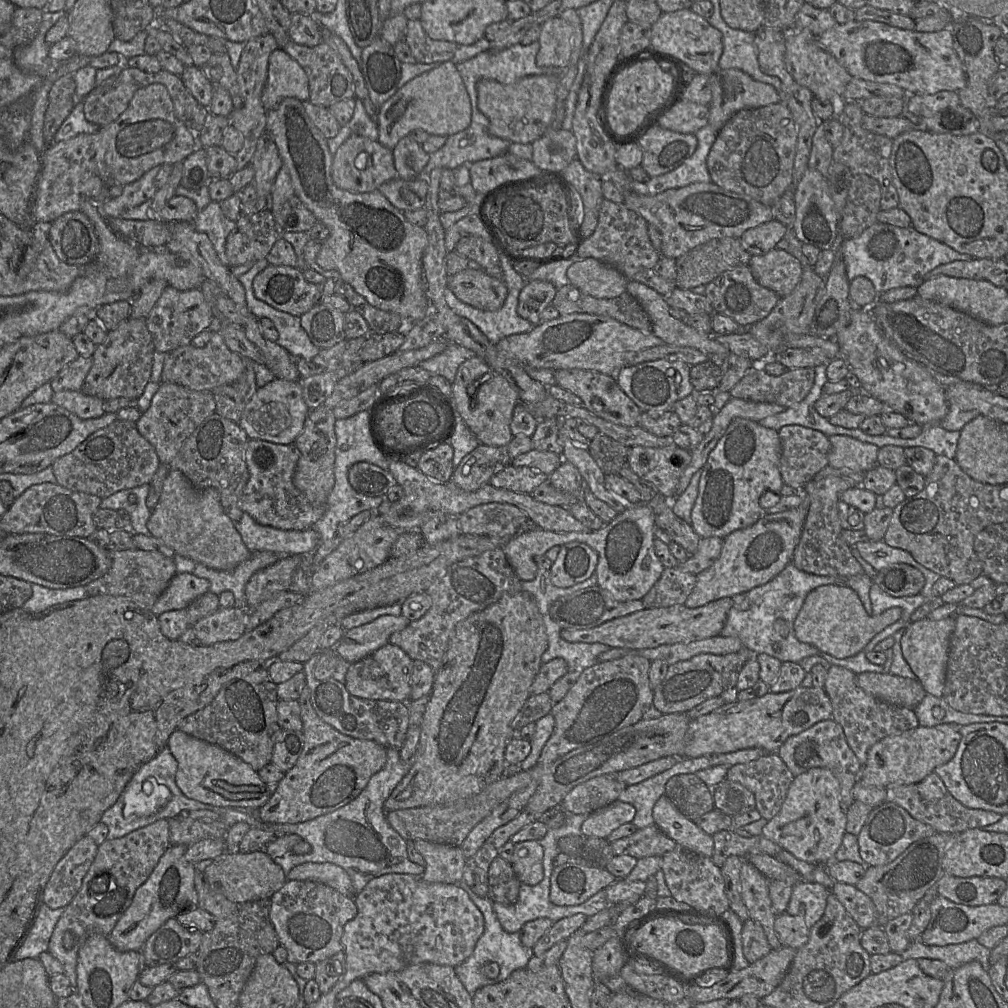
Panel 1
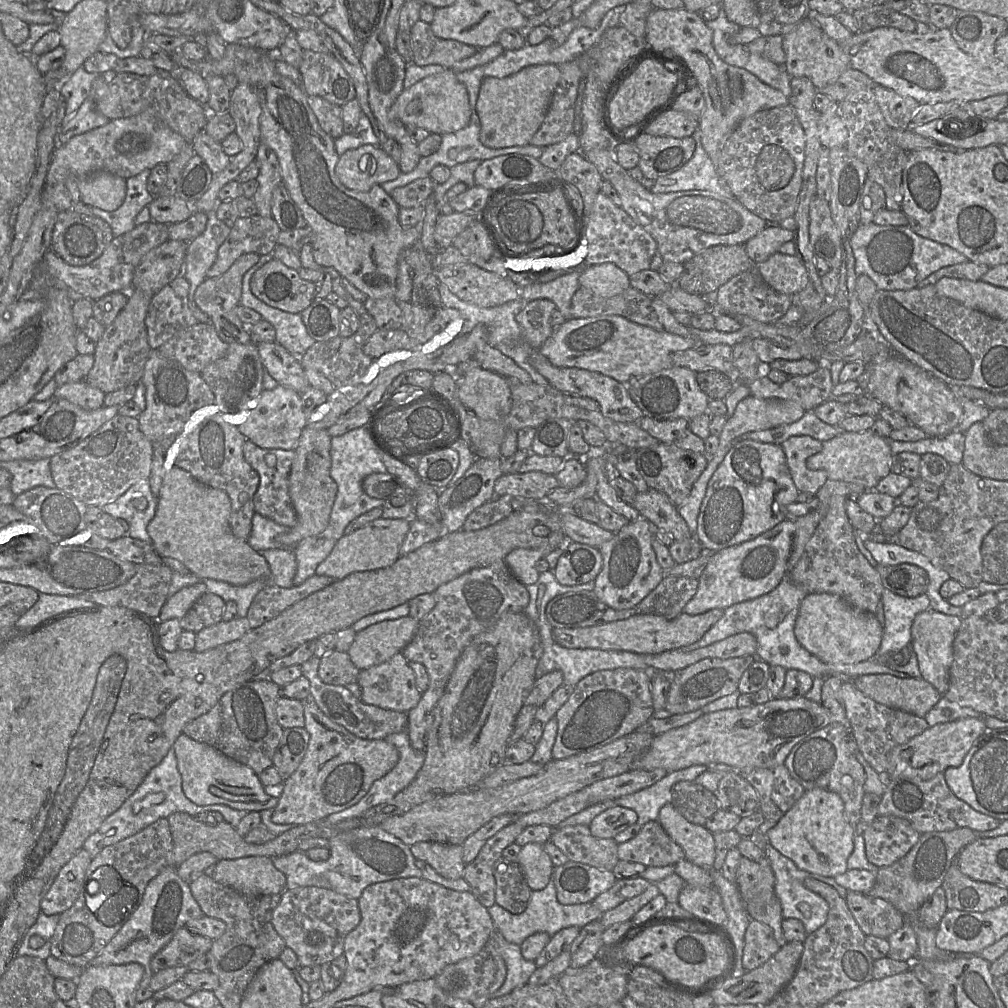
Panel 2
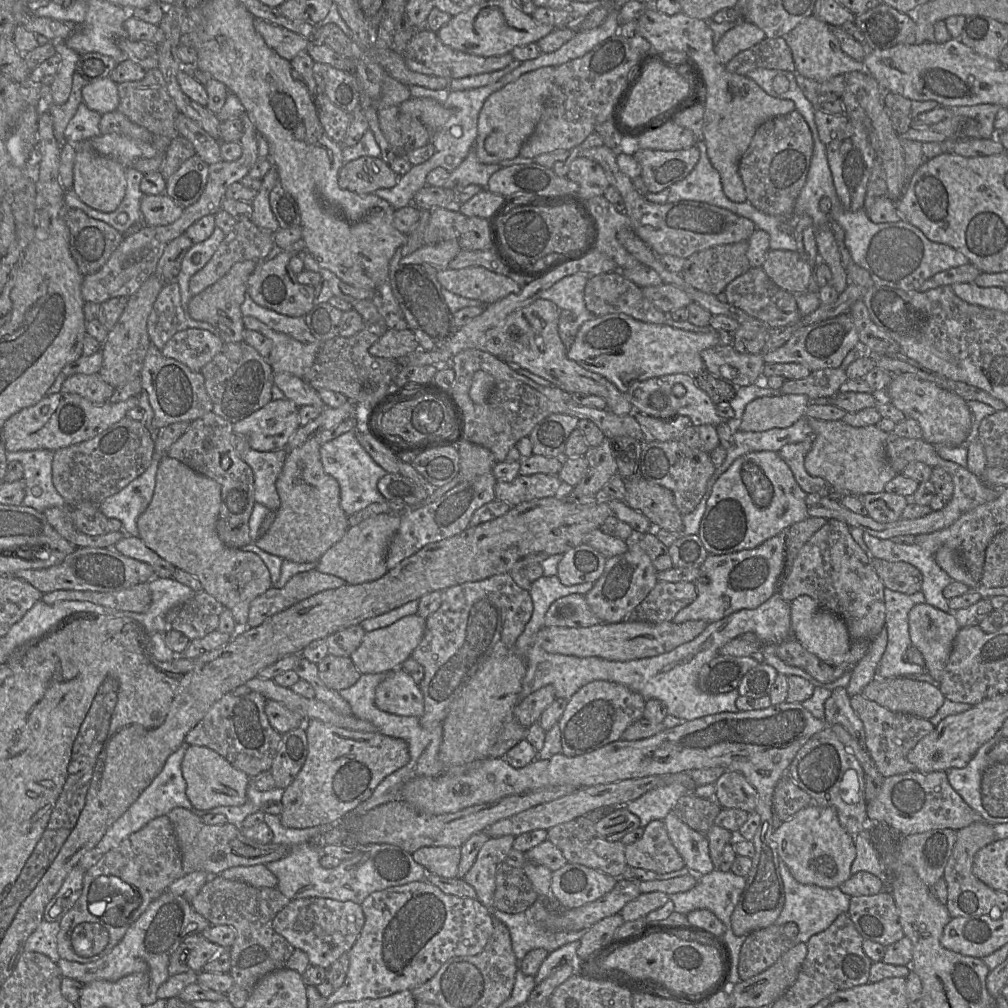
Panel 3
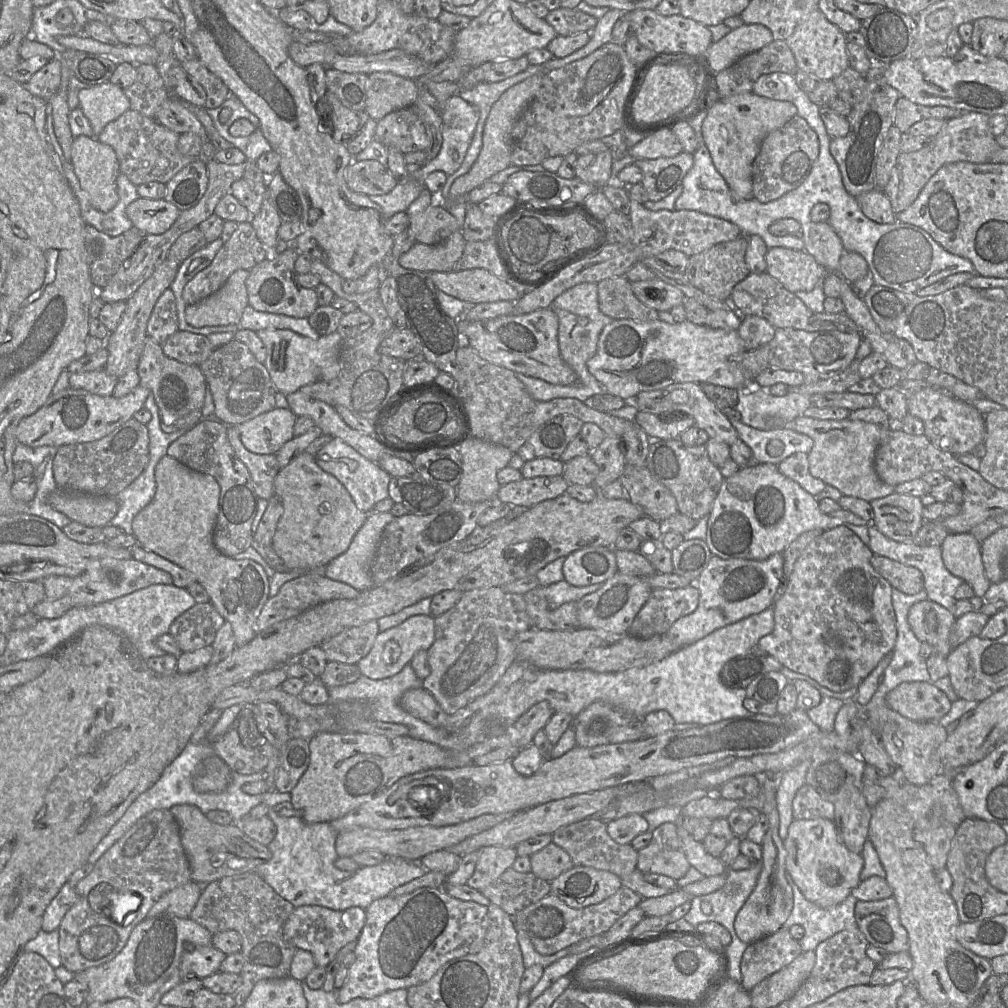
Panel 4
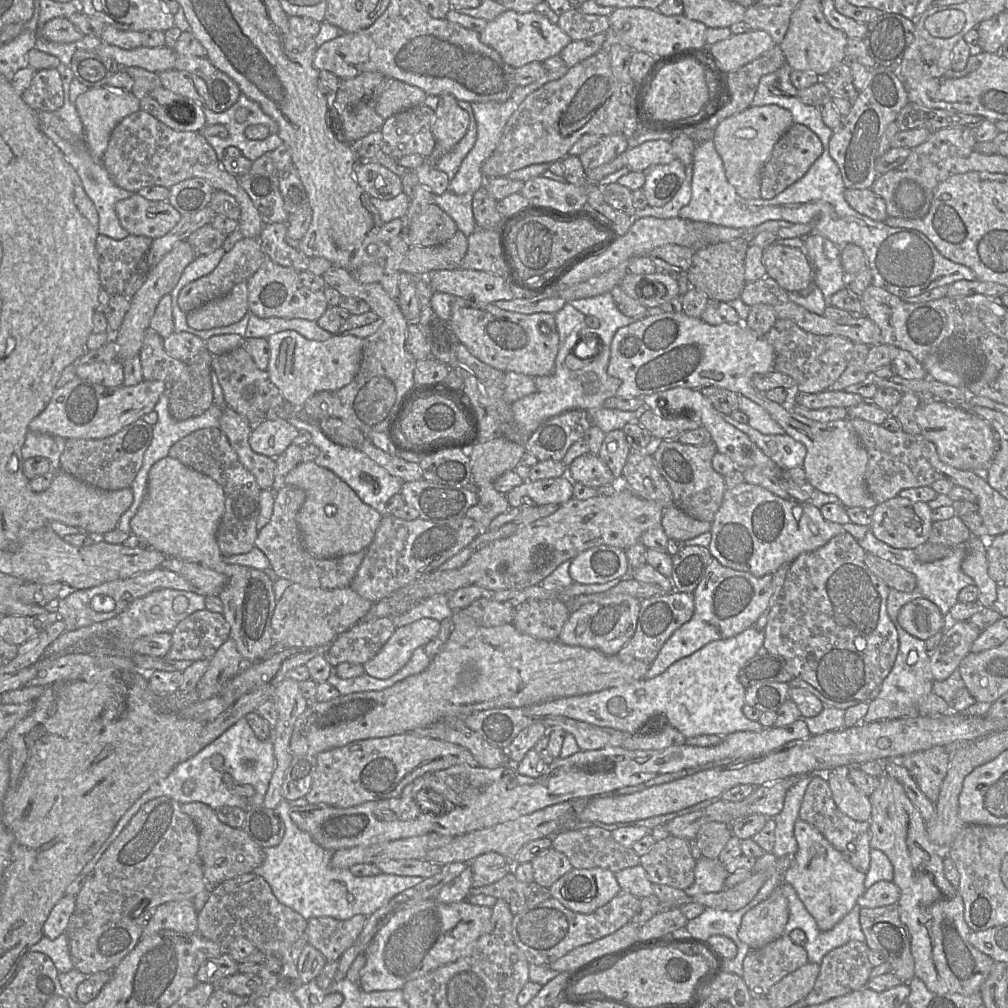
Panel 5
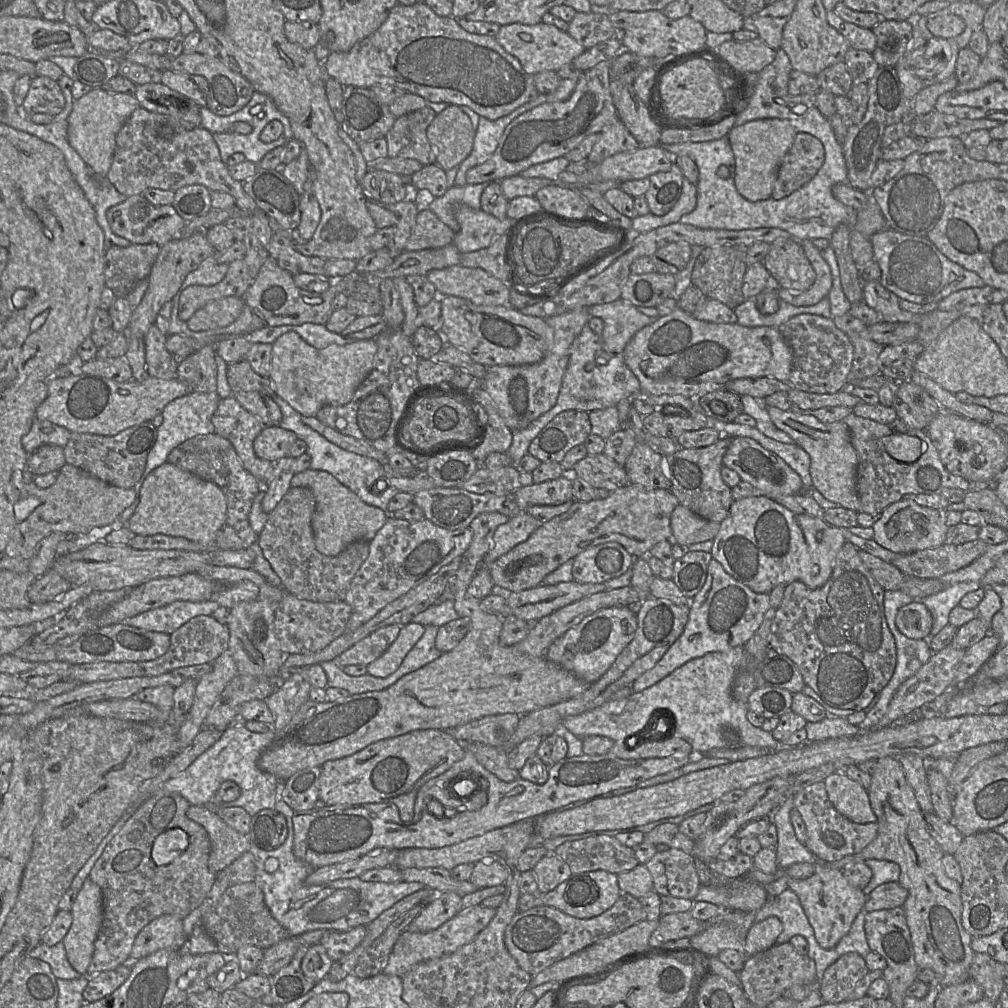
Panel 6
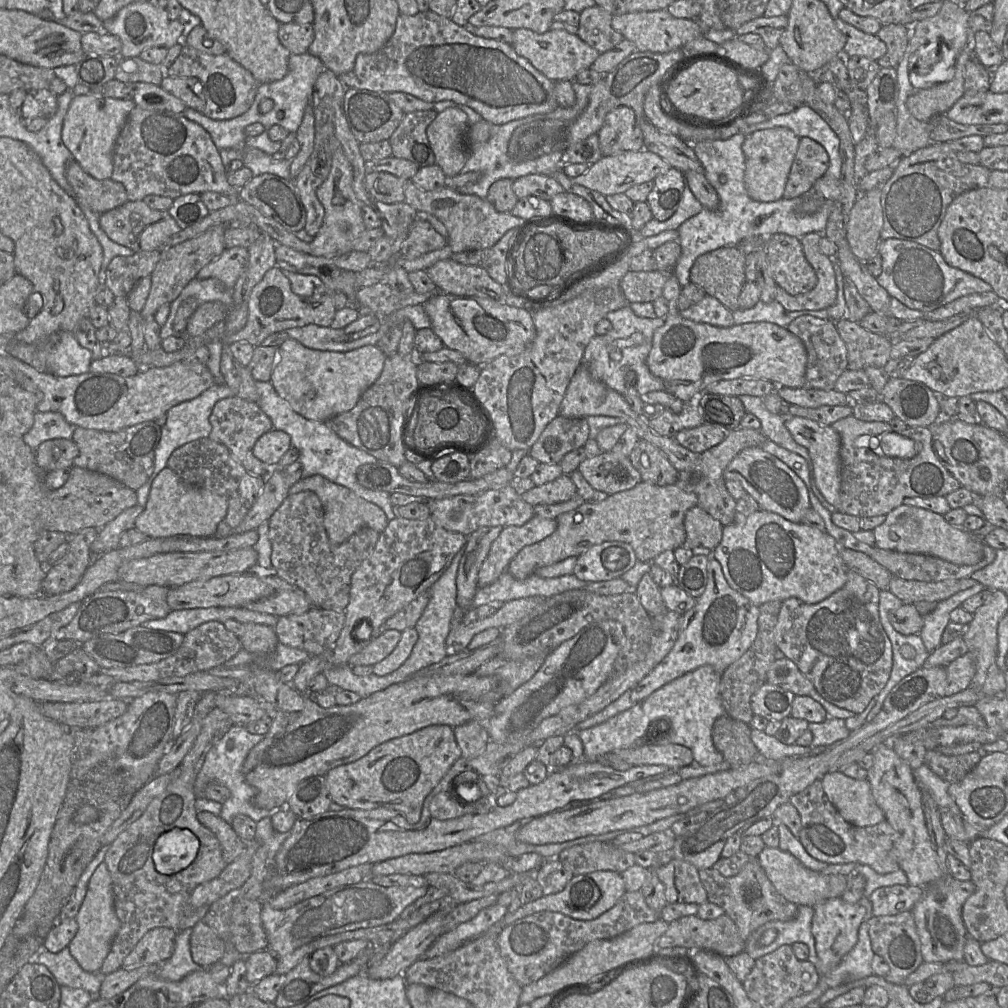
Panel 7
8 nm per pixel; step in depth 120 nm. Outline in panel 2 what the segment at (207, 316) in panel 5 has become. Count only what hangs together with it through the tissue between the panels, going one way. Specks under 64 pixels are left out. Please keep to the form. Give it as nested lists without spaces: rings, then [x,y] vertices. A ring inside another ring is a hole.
[[[254,253],[242,255],[227,272],[218,277],[206,278],[195,291],[195,304],[211,318],[218,336],[228,345],[253,343],[249,328],[242,323],[237,315],[237,307],[240,304],[242,296],[242,280],[244,274],[258,263],[259,258],[260,256]]]

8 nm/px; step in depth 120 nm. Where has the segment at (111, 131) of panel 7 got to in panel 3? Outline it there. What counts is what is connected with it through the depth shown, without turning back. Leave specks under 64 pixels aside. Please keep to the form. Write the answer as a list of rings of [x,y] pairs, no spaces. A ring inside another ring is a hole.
[[[109,77],[88,83],[82,88],[83,103],[100,115],[116,111],[119,105],[117,85]]]

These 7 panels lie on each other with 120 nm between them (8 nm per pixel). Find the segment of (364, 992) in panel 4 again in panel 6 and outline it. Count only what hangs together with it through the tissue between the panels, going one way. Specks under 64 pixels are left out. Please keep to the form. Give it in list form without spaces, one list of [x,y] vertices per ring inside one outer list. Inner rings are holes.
[[[475,905],[460,909],[456,915],[432,931],[410,932],[404,930],[393,945],[387,964],[382,972],[402,978],[413,967],[422,962],[453,953],[460,947],[470,943],[489,924],[495,914],[495,908]]]

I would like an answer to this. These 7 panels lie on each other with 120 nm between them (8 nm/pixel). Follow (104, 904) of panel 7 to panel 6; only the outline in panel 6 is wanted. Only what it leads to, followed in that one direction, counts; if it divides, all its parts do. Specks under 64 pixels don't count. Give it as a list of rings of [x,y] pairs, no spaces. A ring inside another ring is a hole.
[[[90,878],[84,881],[71,908],[72,923],[63,938],[66,957],[81,975],[88,973],[94,942],[102,923],[102,892]]]

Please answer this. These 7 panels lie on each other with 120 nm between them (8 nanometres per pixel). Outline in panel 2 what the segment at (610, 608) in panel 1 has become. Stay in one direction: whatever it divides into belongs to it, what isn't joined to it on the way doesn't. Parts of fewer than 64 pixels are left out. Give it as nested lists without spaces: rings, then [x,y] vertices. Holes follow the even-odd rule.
[[[586,590],[554,597],[548,602],[545,614],[553,628],[580,628],[626,619],[635,615],[636,609],[615,610],[603,603],[593,590]]]

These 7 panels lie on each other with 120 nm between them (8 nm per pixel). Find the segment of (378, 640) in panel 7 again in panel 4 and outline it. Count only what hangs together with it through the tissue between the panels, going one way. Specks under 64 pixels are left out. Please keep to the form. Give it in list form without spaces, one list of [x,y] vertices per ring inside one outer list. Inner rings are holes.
[[[377,620],[350,627],[321,644],[328,661],[357,664],[373,647],[379,634]]]

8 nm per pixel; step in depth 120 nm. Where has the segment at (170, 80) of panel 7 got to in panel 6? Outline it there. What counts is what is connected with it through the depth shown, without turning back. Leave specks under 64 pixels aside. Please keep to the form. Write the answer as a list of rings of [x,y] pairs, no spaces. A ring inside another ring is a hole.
[[[162,71],[161,83],[194,100],[200,107],[207,107],[207,81],[201,75]]]

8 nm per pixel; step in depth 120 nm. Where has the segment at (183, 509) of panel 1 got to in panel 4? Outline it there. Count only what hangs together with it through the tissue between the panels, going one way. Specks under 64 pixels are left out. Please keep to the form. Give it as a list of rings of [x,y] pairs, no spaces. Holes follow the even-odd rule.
[[[168,455],[157,463],[155,481],[153,500],[132,520],[137,543],[191,572],[196,582],[205,588],[210,603],[231,624],[236,646],[246,645],[258,633],[256,622],[270,597],[270,578],[257,562],[236,560],[215,547],[213,533],[220,496],[218,482],[214,477],[191,470]]]

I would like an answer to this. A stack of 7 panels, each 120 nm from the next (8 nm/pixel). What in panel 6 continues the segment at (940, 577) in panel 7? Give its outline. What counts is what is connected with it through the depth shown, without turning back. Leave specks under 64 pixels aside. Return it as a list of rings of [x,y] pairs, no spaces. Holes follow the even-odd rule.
[[[973,540],[963,544],[943,544],[936,548],[902,554],[891,562],[906,577],[932,579],[968,566],[980,557],[988,544]]]

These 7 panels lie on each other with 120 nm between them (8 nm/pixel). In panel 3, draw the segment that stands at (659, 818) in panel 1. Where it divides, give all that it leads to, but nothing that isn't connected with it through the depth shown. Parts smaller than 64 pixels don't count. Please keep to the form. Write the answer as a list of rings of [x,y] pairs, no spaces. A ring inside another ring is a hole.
[[[673,811],[663,820],[668,837],[684,860],[685,866],[697,877],[714,870],[707,836],[682,822]]]

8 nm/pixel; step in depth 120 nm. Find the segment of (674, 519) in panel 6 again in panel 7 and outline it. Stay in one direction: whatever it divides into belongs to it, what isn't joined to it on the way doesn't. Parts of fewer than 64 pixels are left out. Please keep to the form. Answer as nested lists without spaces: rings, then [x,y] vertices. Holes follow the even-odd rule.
[[[690,508],[684,518],[686,539],[685,549],[705,547],[713,551],[720,543],[723,534],[723,525],[702,508]]]

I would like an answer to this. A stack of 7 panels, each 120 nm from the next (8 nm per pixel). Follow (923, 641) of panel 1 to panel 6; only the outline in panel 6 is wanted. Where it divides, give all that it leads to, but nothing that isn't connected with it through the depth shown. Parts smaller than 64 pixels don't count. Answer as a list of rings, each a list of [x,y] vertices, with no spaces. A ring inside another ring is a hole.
[[[913,601],[898,610],[895,623],[906,637],[928,640],[933,619],[930,611],[922,602]]]

